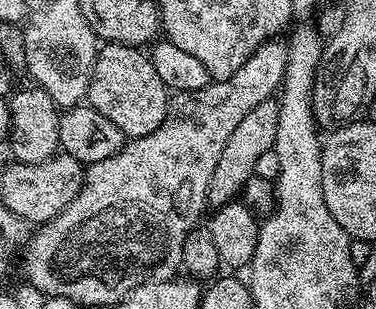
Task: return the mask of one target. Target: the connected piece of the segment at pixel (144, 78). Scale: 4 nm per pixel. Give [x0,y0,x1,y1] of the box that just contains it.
[89,43,168,138]

